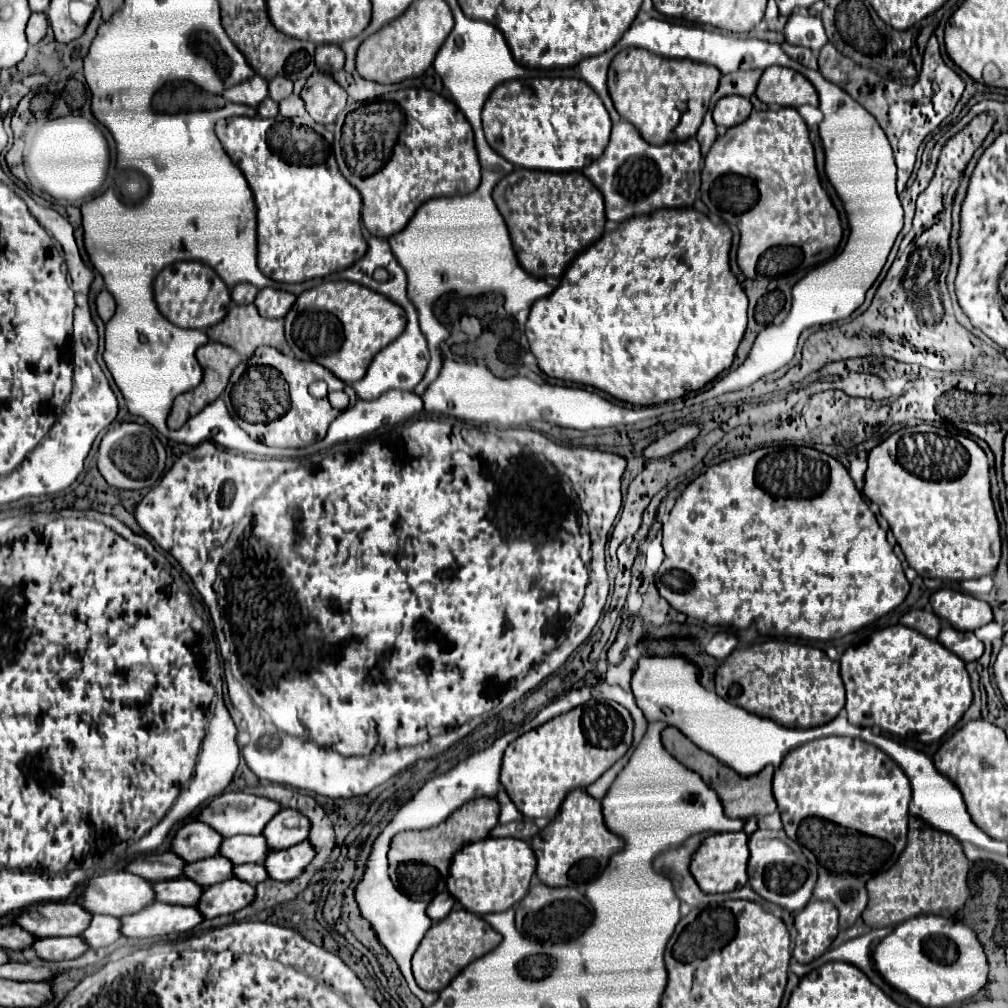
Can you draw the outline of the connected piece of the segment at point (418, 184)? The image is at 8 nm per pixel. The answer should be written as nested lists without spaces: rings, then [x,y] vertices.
[[[403,88],[383,94],[375,100],[353,102],[339,114],[335,126],[335,158],[339,170],[347,182],[359,190],[363,198],[361,220],[373,236],[389,238],[403,230],[425,200],[465,192],[471,194],[479,186],[481,166],[477,160],[473,130],[459,108],[455,108],[455,104],[441,94],[431,90]]]

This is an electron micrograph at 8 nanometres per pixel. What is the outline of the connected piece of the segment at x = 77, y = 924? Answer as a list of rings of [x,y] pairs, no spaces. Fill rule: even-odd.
[[[75,902],[33,904],[19,912],[15,924],[35,938],[45,936],[79,936],[91,920],[89,912]]]

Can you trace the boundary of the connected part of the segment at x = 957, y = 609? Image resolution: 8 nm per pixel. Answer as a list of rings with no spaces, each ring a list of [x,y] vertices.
[[[951,588],[933,592],[929,604],[933,606],[933,612],[939,618],[945,618],[955,630],[973,632],[993,620],[993,612],[987,602]]]

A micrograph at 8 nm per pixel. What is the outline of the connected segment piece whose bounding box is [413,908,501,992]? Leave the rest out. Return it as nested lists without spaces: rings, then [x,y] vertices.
[[[455,908],[447,918],[433,922],[433,926],[423,936],[417,952],[413,954],[413,974],[417,984],[423,990],[443,990],[467,964],[481,958],[499,946],[501,934],[495,932],[481,916],[467,912],[463,908]]]

